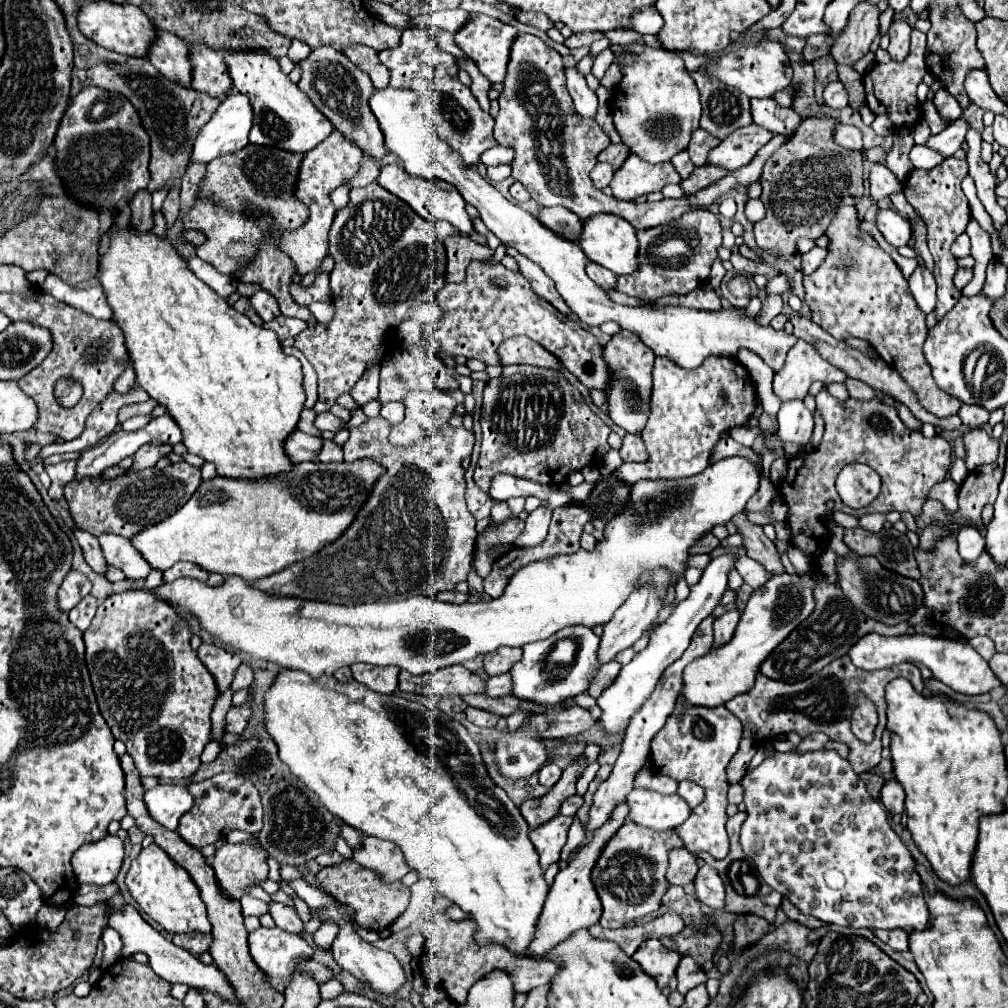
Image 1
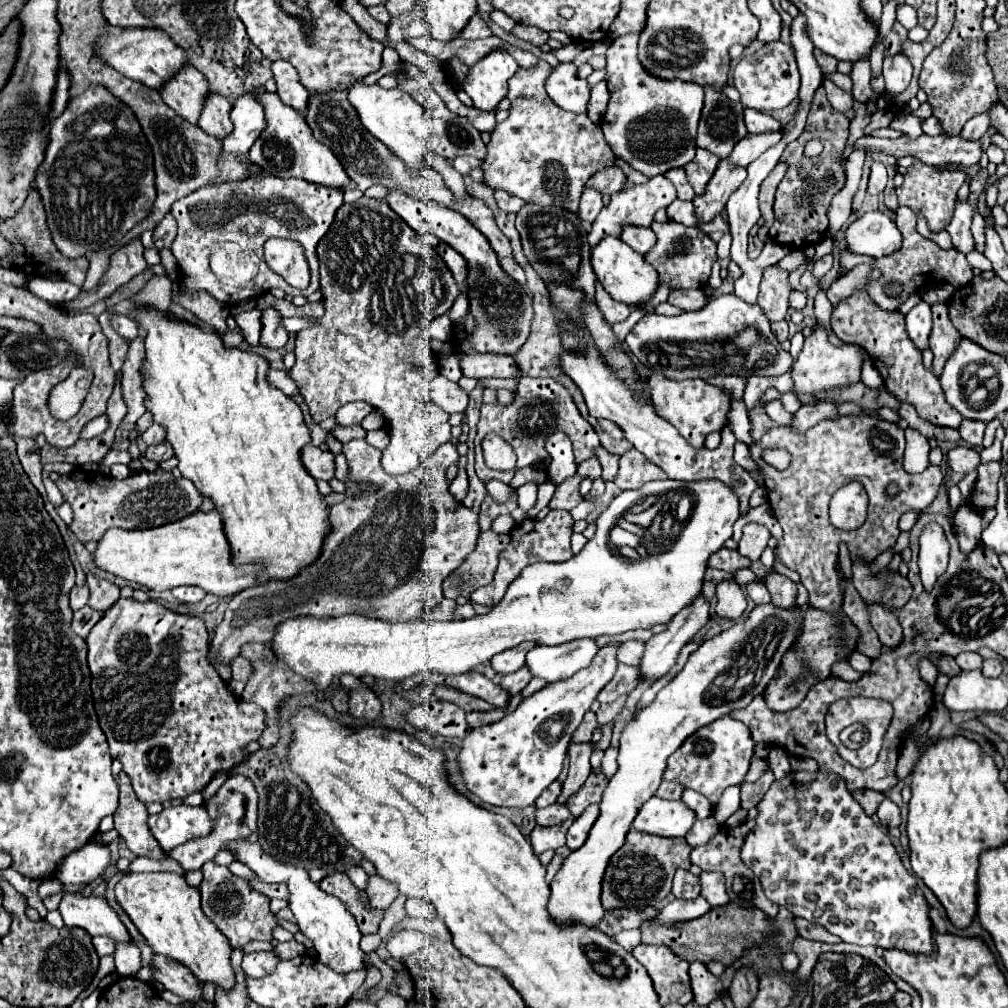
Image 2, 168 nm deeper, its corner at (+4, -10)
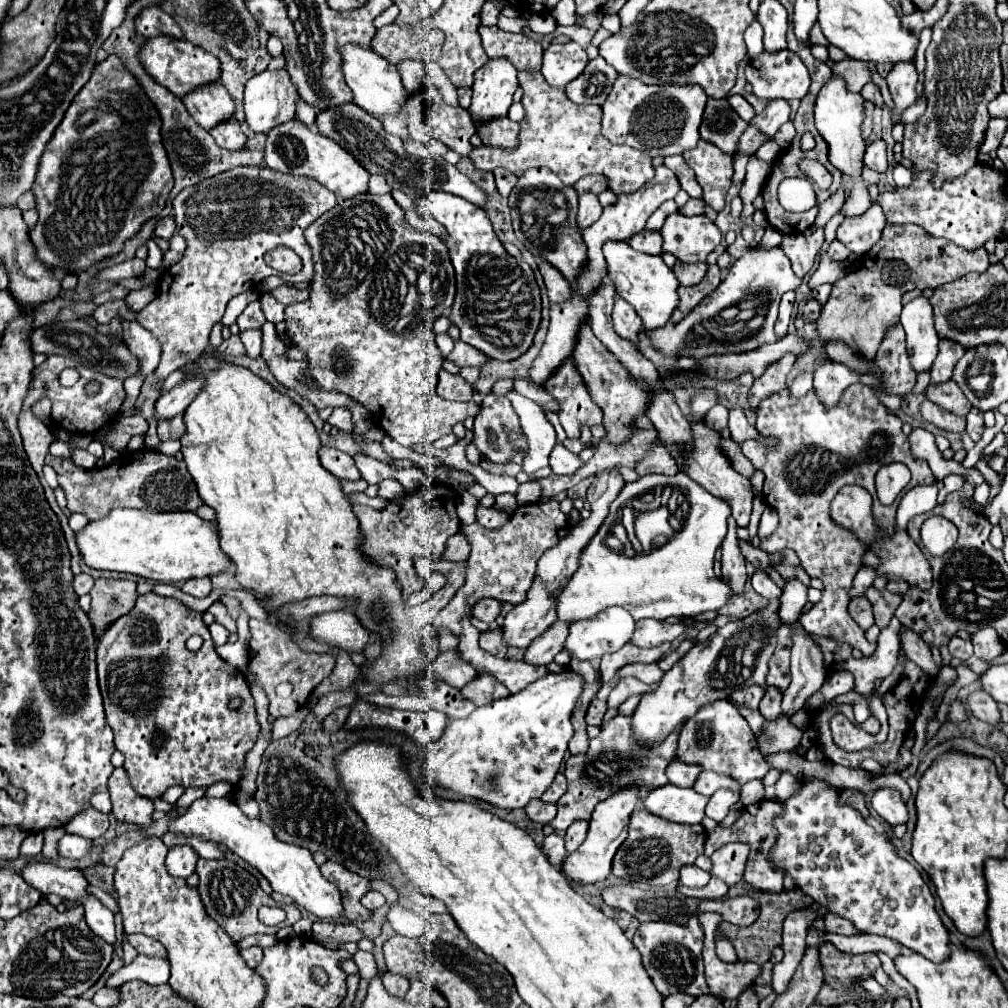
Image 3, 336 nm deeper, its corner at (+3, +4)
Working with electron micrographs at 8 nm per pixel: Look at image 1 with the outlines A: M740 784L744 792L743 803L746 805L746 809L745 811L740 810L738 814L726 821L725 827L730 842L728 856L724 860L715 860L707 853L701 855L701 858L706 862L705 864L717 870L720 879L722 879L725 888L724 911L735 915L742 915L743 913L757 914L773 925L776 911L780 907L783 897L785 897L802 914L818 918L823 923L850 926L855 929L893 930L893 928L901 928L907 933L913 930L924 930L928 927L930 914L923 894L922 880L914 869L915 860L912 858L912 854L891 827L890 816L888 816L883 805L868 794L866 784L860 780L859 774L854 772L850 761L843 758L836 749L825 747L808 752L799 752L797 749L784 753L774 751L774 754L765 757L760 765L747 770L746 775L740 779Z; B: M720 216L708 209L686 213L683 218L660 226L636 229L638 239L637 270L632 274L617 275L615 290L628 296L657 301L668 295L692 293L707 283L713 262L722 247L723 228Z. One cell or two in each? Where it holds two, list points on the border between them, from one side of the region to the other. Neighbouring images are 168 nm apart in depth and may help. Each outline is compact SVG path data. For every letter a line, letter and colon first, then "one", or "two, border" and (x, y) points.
A: two, border (745, 811), (738, 836), (742, 851), (751, 859), (759, 876), (783, 896)
B: one

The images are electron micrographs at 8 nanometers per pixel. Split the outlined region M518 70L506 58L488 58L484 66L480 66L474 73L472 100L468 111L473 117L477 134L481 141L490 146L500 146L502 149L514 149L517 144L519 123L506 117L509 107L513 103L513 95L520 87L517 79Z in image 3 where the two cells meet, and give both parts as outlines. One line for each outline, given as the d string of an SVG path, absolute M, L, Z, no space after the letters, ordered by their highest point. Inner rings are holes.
M488 58L484 66L480 66L474 73L472 100L468 111L474 121L492 121L493 118L506 117L509 107L513 103L513 95L520 87L517 79L518 70L506 58Z
M508 117L493 118L492 121L474 121L481 141L490 146L502 149L514 149L517 144L519 123Z

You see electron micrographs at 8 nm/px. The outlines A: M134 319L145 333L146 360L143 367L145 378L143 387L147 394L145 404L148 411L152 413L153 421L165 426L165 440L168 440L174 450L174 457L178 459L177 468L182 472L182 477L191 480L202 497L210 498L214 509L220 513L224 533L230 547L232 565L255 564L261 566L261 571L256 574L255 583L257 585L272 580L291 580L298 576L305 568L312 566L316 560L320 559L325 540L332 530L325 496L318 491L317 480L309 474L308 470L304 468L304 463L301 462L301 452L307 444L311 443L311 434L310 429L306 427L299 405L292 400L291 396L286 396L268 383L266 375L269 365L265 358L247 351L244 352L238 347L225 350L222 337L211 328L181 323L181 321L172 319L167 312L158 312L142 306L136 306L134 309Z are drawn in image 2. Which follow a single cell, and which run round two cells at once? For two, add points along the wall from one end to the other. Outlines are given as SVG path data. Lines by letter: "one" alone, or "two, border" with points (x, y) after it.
A: one

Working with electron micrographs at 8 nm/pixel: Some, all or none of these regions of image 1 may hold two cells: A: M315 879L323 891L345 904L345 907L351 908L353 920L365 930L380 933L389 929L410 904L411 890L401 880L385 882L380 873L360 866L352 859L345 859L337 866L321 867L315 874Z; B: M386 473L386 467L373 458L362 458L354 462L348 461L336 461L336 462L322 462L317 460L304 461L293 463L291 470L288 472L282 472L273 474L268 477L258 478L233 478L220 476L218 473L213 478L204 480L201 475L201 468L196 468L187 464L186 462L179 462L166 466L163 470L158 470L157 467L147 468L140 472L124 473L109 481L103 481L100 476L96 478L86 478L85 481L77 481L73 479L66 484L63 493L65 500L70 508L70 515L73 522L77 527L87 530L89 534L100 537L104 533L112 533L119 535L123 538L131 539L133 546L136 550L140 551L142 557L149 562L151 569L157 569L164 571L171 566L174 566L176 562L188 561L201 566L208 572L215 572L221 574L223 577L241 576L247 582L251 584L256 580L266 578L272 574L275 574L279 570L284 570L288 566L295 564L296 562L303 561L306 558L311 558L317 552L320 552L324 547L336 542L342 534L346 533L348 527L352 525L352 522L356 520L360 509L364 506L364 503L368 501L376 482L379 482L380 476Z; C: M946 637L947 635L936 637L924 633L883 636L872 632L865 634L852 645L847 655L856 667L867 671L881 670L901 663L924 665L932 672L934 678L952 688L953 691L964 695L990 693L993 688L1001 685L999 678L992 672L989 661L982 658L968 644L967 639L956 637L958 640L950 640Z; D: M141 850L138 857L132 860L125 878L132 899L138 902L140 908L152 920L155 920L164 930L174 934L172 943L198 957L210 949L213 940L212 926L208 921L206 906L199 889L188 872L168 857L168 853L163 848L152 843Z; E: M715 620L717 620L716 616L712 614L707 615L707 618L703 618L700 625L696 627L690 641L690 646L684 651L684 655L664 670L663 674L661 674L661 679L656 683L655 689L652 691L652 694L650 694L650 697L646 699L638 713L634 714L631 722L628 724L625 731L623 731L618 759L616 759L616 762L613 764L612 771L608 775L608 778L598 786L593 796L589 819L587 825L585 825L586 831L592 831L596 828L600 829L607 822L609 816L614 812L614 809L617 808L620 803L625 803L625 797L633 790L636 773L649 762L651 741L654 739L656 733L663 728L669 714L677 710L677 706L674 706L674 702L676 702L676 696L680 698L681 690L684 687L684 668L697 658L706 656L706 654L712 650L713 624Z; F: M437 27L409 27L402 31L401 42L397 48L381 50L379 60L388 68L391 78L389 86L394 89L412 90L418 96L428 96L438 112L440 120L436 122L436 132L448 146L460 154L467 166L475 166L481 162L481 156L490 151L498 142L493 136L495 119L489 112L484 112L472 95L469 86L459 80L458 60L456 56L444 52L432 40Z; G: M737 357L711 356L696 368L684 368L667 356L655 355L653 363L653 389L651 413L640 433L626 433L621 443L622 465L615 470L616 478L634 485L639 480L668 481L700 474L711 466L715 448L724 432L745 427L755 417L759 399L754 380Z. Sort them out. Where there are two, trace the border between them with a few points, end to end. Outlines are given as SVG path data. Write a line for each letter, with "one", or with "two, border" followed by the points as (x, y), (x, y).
A: one
B: two, border (203, 479), (189, 498), (171, 516), (156, 524), (149, 525), (130, 538)
C: one
D: two, border (210, 933), (188, 930), (184, 933), (174, 934)
E: one
F: one
G: two, border (640, 433), (639, 436), (645, 446), (647, 457), (643, 461), (623, 463)

